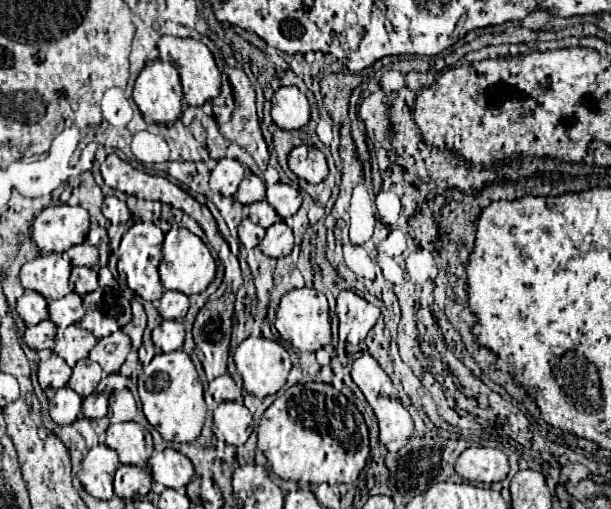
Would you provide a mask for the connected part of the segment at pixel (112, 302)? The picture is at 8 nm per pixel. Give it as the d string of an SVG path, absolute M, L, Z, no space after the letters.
M97 289L83 297L85 317L81 327L91 331L97 339L107 337L131 321L129 299L113 289Z

